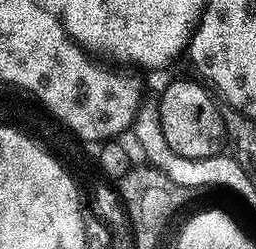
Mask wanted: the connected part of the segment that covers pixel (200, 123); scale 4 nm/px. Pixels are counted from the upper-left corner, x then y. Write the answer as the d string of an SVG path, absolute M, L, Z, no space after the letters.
M194 81L171 82L164 88L163 95L158 95L159 132L165 136L165 144L177 152L177 156L201 160L224 153L227 129L223 126L220 103L211 99L212 91L202 81Z

